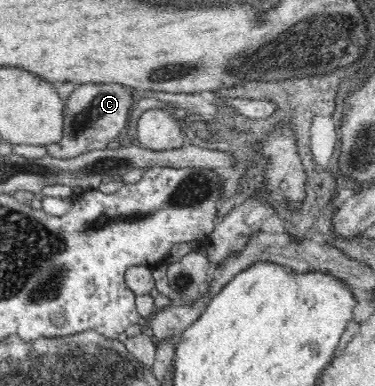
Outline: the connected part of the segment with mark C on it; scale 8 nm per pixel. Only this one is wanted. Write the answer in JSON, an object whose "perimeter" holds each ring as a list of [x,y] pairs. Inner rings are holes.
{"perimeter":[[[80,84],[64,100],[63,138],[46,144],[49,156],[72,159],[93,150],[105,150],[107,144],[119,140],[129,128],[129,116],[134,100],[131,88],[121,84]]]}

